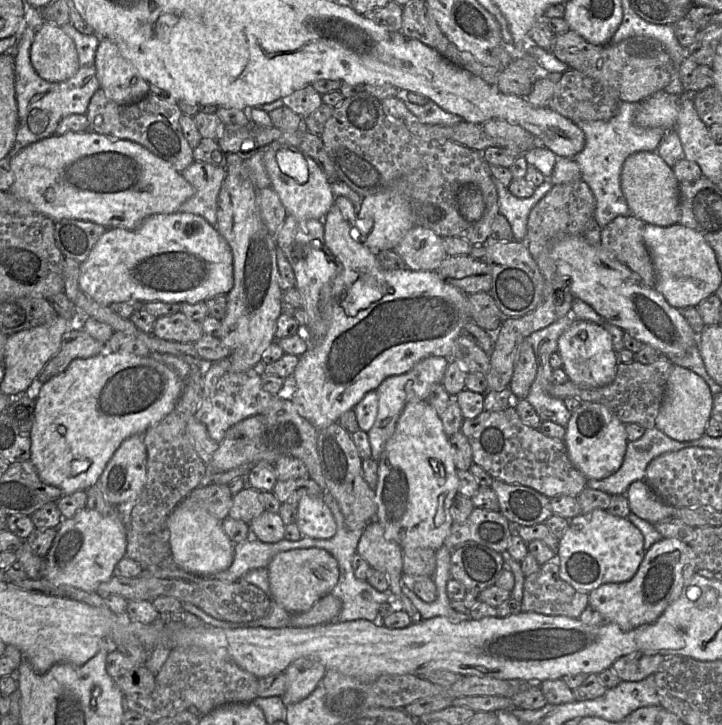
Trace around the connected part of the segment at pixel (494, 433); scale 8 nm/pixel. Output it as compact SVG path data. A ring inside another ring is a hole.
M513 404L501 411L484 410L476 418L464 419L461 431L471 445L473 463L481 466L493 479L533 488L548 498L558 495L577 497L586 487L588 479L572 464L564 440L548 437L525 425Z

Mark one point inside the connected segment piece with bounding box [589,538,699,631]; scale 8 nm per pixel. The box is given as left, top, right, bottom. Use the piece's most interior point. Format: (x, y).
(669, 563)

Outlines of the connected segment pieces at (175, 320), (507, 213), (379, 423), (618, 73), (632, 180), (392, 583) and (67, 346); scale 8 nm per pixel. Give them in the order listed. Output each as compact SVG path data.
M182 312L157 318L153 335L167 341L195 343L203 335L200 321L192 320Z
M495 177L493 180L498 193L499 214L504 215L511 225L514 240L526 243L529 213L554 185L546 178L545 182L535 189L534 194L525 199L515 197Z
M431 356L421 360L407 373L386 378L377 388L378 414L374 425L367 432L371 446L371 458L378 461L387 441L393 435L402 410L409 402L428 401L432 388L443 381L444 373L451 359Z
M569 29L553 36L550 52L570 69L607 84L617 92L620 101L626 102L642 102L664 90L673 72L665 45L646 36L630 37L617 44L593 45Z
M637 152L624 162L621 189L630 212L646 224L667 227L680 221L680 183L673 170L655 152Z
M373 520L365 527L358 542L357 553L370 567L386 575L392 595L402 595L402 548L396 542L385 538L384 529L378 521Z
M81 329L66 333L58 352L49 360L38 377L40 384L64 372L75 359L86 359L107 351L106 344L99 342Z

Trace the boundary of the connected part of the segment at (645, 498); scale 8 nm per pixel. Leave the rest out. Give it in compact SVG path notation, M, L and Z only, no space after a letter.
M645 480L631 483L625 495L631 512L651 524L674 515L675 507L662 501Z

